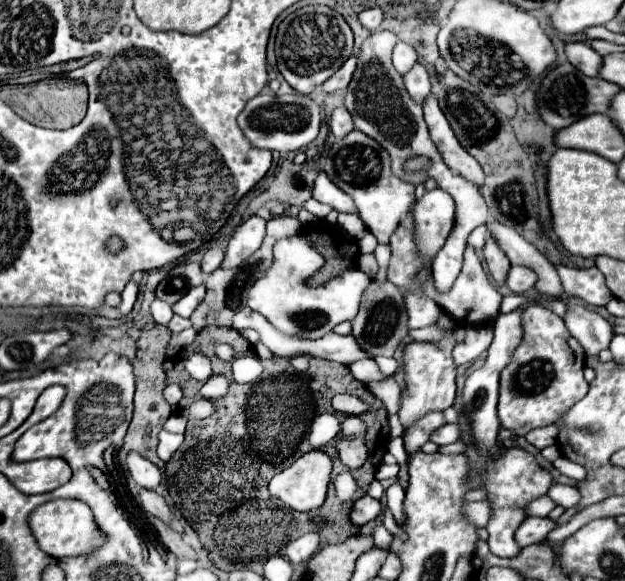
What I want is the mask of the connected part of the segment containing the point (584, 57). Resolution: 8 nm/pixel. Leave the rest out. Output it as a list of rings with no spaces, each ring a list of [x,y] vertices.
[[[569,43],[565,55],[573,67],[577,67],[587,77],[597,77],[601,67],[601,55],[597,55],[587,43]]]

